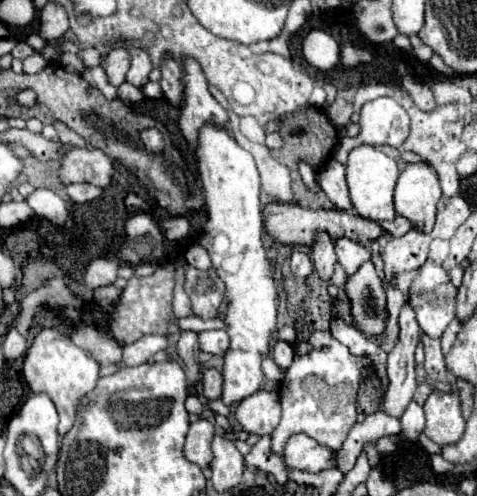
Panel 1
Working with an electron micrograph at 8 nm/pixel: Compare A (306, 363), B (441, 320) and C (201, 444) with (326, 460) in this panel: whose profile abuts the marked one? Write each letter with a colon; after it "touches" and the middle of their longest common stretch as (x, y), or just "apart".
A: touches (309, 437)
B: apart
C: apart

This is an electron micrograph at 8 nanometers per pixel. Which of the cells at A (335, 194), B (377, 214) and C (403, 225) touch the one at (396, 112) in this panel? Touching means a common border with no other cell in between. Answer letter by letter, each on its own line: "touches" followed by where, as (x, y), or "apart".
A: touches (338, 160)
B: touches (360, 145)
C: apart

